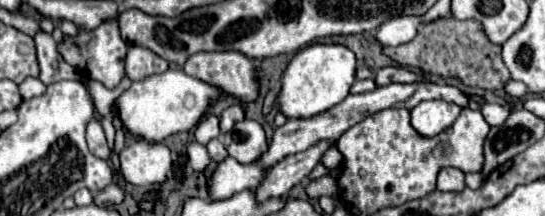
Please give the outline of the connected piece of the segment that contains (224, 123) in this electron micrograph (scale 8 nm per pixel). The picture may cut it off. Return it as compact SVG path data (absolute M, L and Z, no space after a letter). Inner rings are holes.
M231 104L225 110L221 110L221 134L233 128L235 122L245 118L245 106L243 104Z

